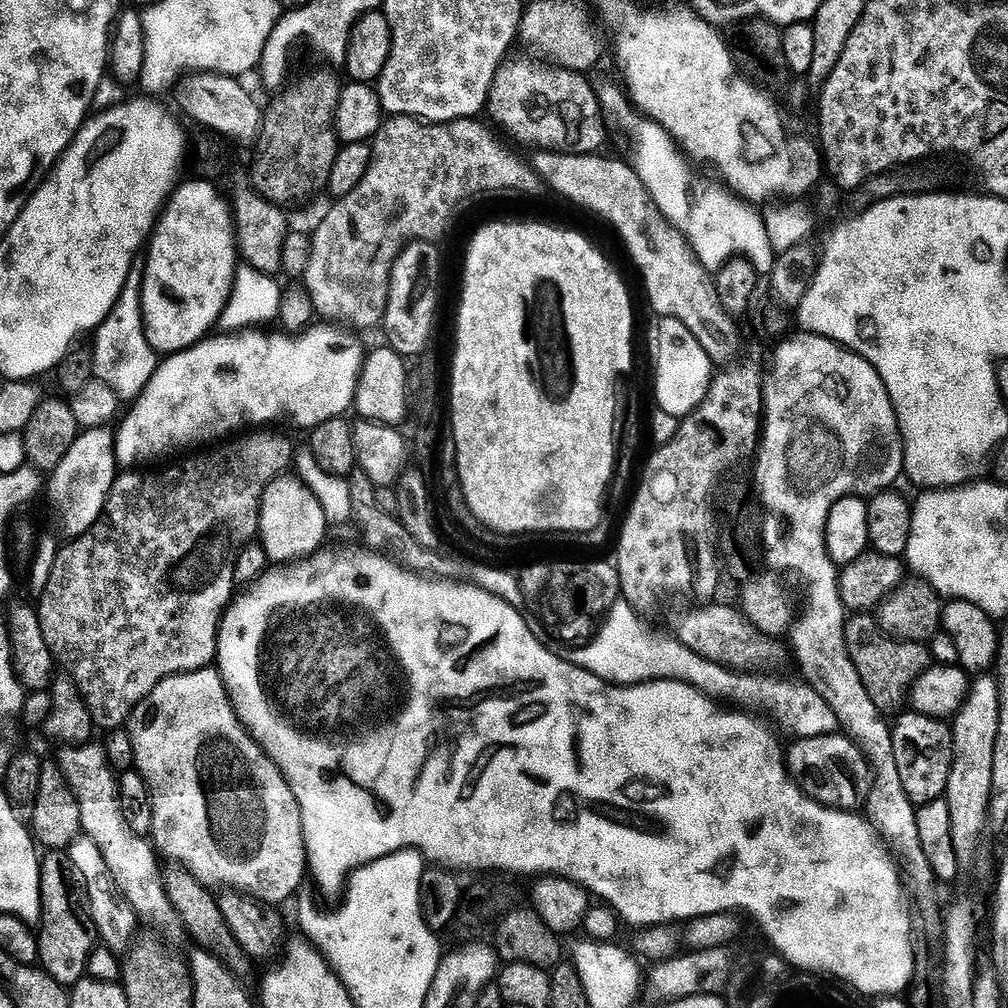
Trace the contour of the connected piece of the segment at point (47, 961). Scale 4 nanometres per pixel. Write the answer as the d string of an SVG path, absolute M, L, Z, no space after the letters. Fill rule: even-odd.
M52 850L40 861L40 897L42 898L42 914L38 925L40 942L39 967L54 982L65 986L73 986L86 976L88 959L98 940L90 927L89 921L76 909L76 892L68 881L73 875L69 853L64 850Z

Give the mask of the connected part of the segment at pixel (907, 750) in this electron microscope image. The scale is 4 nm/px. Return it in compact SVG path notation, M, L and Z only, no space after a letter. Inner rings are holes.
M908 710L895 717L892 741L894 762L898 766L898 778L902 778L902 790L906 790L906 798L910 798L910 802L917 806L941 799L947 793L954 762L951 727L943 719Z

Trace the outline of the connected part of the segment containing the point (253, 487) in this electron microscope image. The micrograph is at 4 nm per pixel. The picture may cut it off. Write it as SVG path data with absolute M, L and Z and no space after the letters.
M256 430L256 431L253 431L253 432L256 432L256 433L254 433L254 434L253 434L253 436L248 436L248 435L249 435L249 434L244 434L244 435L241 435L241 436L240 436L240 437L239 437L239 438L232 438L232 439L229 439L229 440L228 440L228 441L227 441L227 442L224 442L224 443L221 443L221 444L220 444L220 445L219 445L219 446L216 446L216 447L213 447L213 448L212 448L212 449L211 449L211 450L204 450L204 451L201 451L201 452L200 452L200 453L199 453L199 454L192 454L192 455L189 455L189 456L192 456L192 457L190 457L190 458L189 458L189 460L184 460L184 461L182 461L182 462L181 462L181 464L172 464L172 463L169 463L169 464L168 464L168 465L167 465L167 466L164 466L164 467L168 467L168 466L169 466L169 468L164 468L164 469L162 469L162 470L161 470L161 472L152 472L152 471L156 471L156 470L128 470L128 471L125 471L125 472L124 472L124 473L123 473L123 474L120 474L120 475L117 475L117 478L116 478L116 480L115 480L115 481L114 481L114 483L113 483L113 488L112 488L112 489L111 489L111 490L110 490L110 492L109 492L109 496L108 496L108 501L106 501L106 502L105 502L105 508L104 508L104 513L103 513L103 515L102 515L102 516L101 516L101 517L100 517L100 520L99 520L99 521L97 521L97 523L96 523L96 524L95 524L95 525L93 525L93 527L92 527L92 528L91 528L91 529L89 529L89 531L88 531L88 532L86 532L86 533L84 533L84 534L82 534L82 535L81 535L81 536L78 536L78 537L76 537L76 538L75 538L75 539L73 539L73 540L72 540L72 541L71 541L71 542L68 542L68 543L66 543L66 544L68 544L68 545L66 545L66 546L65 546L65 548L64 548L64 549L63 549L63 548L62 548L62 547L61 547L61 548L60 548L60 549L59 549L59 551L57 551L57 554L56 554L56 561L55 561L55 562L54 562L54 566L53 566L53 572L52 572L52 573L51 573L51 574L50 574L50 580L49 580L49 584L48 584L48 585L47 585L47 586L46 586L46 588L45 588L45 590L44 590L44 592L43 592L43 593L41 593L41 594L40 594L40 595L39 595L39 596L38 596L38 602L40 602L40 604L39 604L39 603L38 603L38 611L39 611L39 613L40 613L40 625L41 625L41 626L42 626L42 634L43 634L43 635L44 635L44 637L45 637L45 638L46 638L46 642L47 642L47 643L48 643L48 649L50 649L50 651L52 651L52 654L53 654L53 657L55 657L55 659L56 659L56 660L57 660L57 661L58 661L58 664L59 664L59 667L60 667L60 664L61 664L61 666L62 666L62 667L64 667L64 668L65 668L65 670L66 670L66 671L68 671L68 672L69 672L69 674L70 674L70 675L72 675L72 680L73 680L73 682L74 682L74 683L76 683L76 688L77 688L77 689L76 689L76 688L75 688L75 691L76 691L76 692L77 692L77 693L78 693L78 695L79 695L79 697L80 697L80 699L81 699L81 701L82 701L82 702L83 702L83 704L85 704L85 706L86 706L86 707L88 707L88 709L89 709L89 710L90 710L90 714L91 714L91 715L92 715L92 723L93 723L93 725L95 725L95 727L96 727L96 728L97 728L97 729L100 729L100 728L108 728L108 729L107 729L107 730L120 730L120 729L123 729L123 728L124 728L124 727L125 727L125 725L127 725L127 723L128 723L128 718L129 718L129 716L131 716L131 715L132 715L132 711L134 711L134 710L135 710L135 709L136 709L136 705L137 705L137 704L140 704L140 703L141 703L141 702L142 702L142 701L144 701L144 700L145 700L145 699L146 699L146 697L147 697L147 696L149 696L149 695L150 695L150 693L151 693L151 692L152 692L152 691L154 691L154 689L156 689L156 687L157 687L157 686L158 686L158 685L159 685L159 684L161 684L161 683L162 683L162 682L163 682L163 681L164 681L164 680L165 680L165 679L166 679L166 678L170 678L170 677L171 677L171 676L181 676L181 675L182 675L182 673L184 673L184 672L197 672L197 671L198 671L198 670L202 670L202 669L203 669L203 668L206 668L206 667L209 667L209 665L211 665L211 664L212 664L212 663L213 663L213 661L215 661L215 659L216 659L216 639L218 639L218 637L220 637L220 621L221 621L221 620L223 620L223 619L224 619L224 614L225 614L225 611L226 611L226 609L227 609L227 607L228 607L228 605L229 605L229 604L230 604L230 603L231 603L231 602L232 602L232 600L233 600L233 598L234 598L234 593L235 593L235 592L236 592L236 591L237 591L237 588L236 588L236 559L238 559L238 558L239 558L239 556L240 556L240 551L242 551L242 550L243 550L243 548L244 548L244 547L246 547L246 546L247 546L247 544L248 544L248 543L250 543L250 542L251 542L251 540L252 540L252 539L253 539L253 541L255 541L255 540L256 540L256 539L257 539L257 536L258 536L258 533L259 533L259 516L260 516L260 503L262 503L262 502L263 502L263 496L264 496L264 491L265 491L265 490L266 490L266 488L267 488L267 486L268 486L268 484L269 484L269 483L271 483L271 481L272 481L272 480L274 480L274 479L276 479L276 478L277 478L277 477L278 477L278 476L280 476L280 475L281 475L281 474L284 474L284 473L287 473L287 472L288 472L288 471L289 471L289 469L291 469L291 468L292 468L292 467L293 467L293 464L294 464L294 457L293 457L293 458L292 458L292 444L291 444L291 442L290 442L290 441L288 441L288 440L287 440L287 438L286 438L286 437L284 437L284 436L279 436L279 434L278 434L278 433L276 433L276 432L272 432L272 431L276 431L276 430Z

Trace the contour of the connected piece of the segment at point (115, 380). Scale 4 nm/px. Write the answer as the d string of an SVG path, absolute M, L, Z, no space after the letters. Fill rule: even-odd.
M133 266L126 278L126 286L110 314L100 323L94 333L96 345L91 345L93 373L110 390L116 392L121 401L132 402L152 381L158 367L158 353L152 349L144 333L144 312L140 308L140 292L144 288L143 267Z

